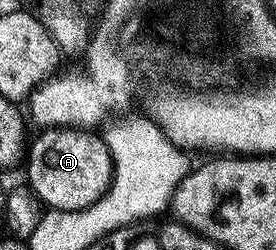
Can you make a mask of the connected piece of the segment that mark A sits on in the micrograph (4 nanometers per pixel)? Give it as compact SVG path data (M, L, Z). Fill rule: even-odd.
M71 125L43 129L32 143L30 140L25 151L26 163L26 182L35 198L58 212L84 210L102 198L112 183L110 151L91 129L76 129Z

